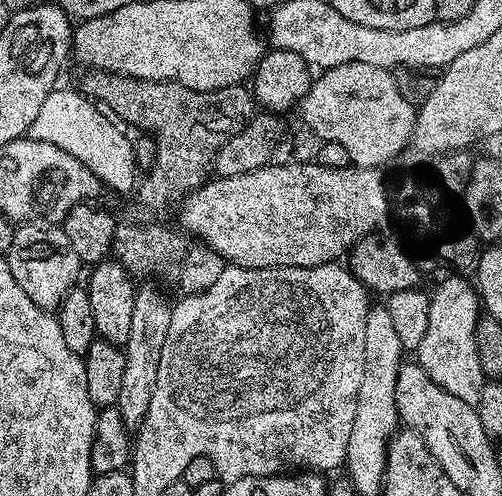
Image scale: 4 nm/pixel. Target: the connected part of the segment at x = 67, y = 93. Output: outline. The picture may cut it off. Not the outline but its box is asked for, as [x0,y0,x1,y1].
[28,88,137,192]

